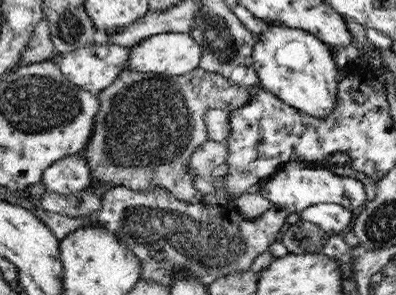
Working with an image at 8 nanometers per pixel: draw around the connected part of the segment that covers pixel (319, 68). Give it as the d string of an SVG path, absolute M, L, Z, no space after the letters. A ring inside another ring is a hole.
M268 23L268 26L267 30L257 35L257 40L254 41L253 60L254 70L258 73L258 87L271 91L271 94L278 95L289 106L298 108L300 112L309 116L321 118L330 116L335 110L335 105L338 104L339 84L335 84L337 68L327 44L319 42L319 39L308 30L275 25L275 23Z

